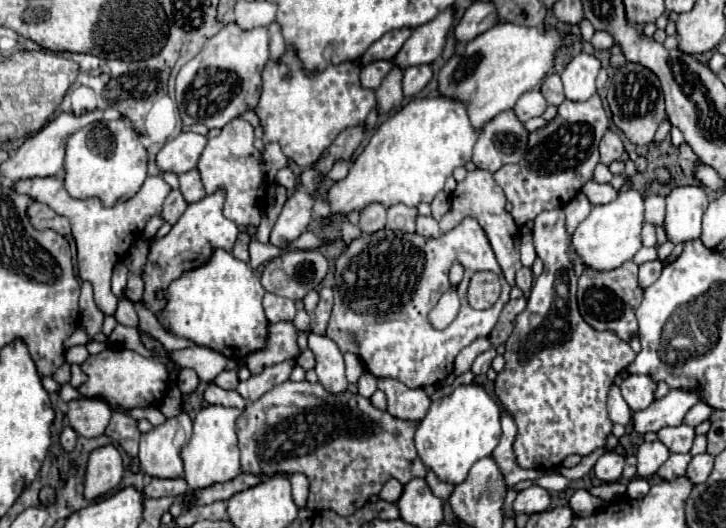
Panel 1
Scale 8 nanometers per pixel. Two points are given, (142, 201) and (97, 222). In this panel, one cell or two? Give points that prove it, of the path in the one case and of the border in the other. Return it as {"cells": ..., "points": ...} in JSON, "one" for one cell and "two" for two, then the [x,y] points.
{"cells":"one","points":[[122,218]]}

